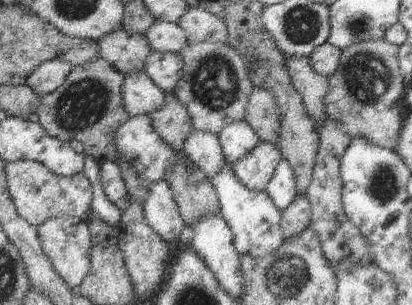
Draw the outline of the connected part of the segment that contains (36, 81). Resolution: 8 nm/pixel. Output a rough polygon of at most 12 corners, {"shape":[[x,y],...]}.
{"shape":[[61,59],[37,65],[26,84],[37,95],[58,90],[72,69]]}

